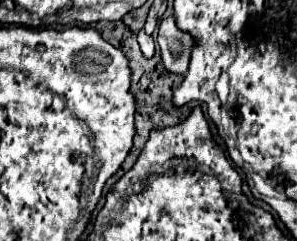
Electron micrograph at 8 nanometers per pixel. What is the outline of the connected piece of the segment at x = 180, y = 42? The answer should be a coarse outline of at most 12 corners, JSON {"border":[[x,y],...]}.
{"border":[[175,17],[159,25],[159,43],[167,71],[183,75],[195,39],[179,31]]}

